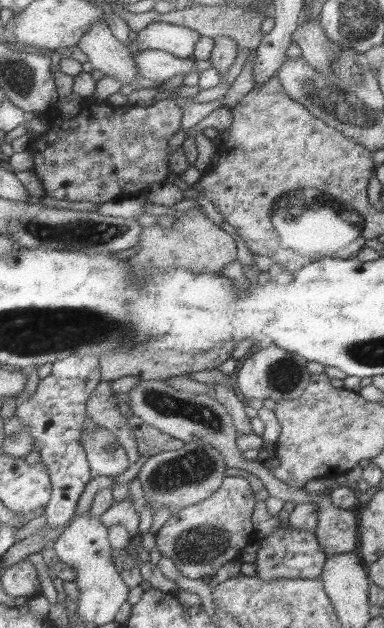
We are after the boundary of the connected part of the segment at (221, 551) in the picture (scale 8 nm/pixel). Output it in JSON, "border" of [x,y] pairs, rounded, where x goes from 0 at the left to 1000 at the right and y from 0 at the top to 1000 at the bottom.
{"border":[[[583,758],[573,775],[536,795],[479,807],[401,849],[404,873],[438,887],[490,922],[557,917],[576,900],[604,893],[620,877],[664,858],[654,834],[661,807],[648,768],[633,758]]]}

